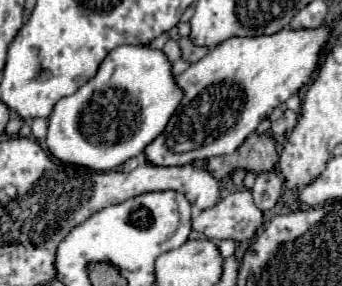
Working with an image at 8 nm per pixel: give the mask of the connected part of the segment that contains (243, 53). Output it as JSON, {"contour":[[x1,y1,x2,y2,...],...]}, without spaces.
{"contour":[[326,27,300,31,282,29,262,37,232,37,214,47,204,59,176,77,184,99,166,129,146,145,146,161,160,167,182,167,214,155,234,153,274,107,310,81,326,39]]}

